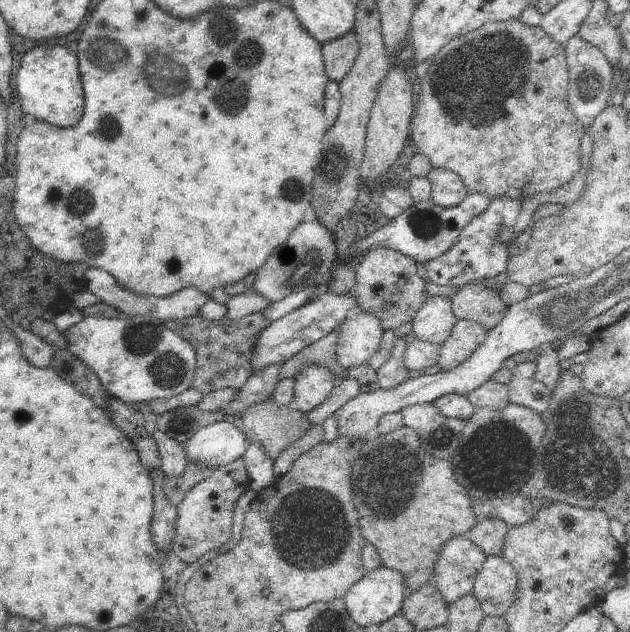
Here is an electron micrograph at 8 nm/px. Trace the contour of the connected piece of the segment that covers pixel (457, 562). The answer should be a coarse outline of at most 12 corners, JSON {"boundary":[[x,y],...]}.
{"boundary":[[465,536],[443,545],[432,580],[448,605],[472,594],[486,557]]}

